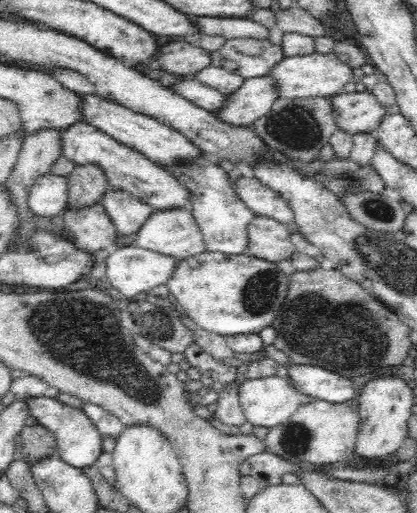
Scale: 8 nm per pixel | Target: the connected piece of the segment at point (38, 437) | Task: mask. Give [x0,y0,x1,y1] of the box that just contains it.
[19,426,57,465]

